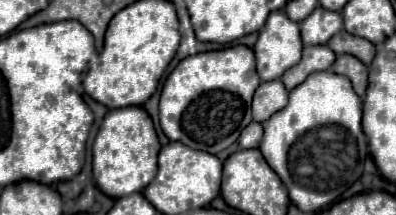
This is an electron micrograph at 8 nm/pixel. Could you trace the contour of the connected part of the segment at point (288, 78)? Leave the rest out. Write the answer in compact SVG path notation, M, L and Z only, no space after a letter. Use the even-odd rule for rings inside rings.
M311 45L311 47L305 47L301 61L297 65L293 65L293 69L285 71L283 77L281 77L281 81L291 91L301 81L305 81L305 77L309 73L327 71L333 65L333 61L335 61L335 53L327 45Z

